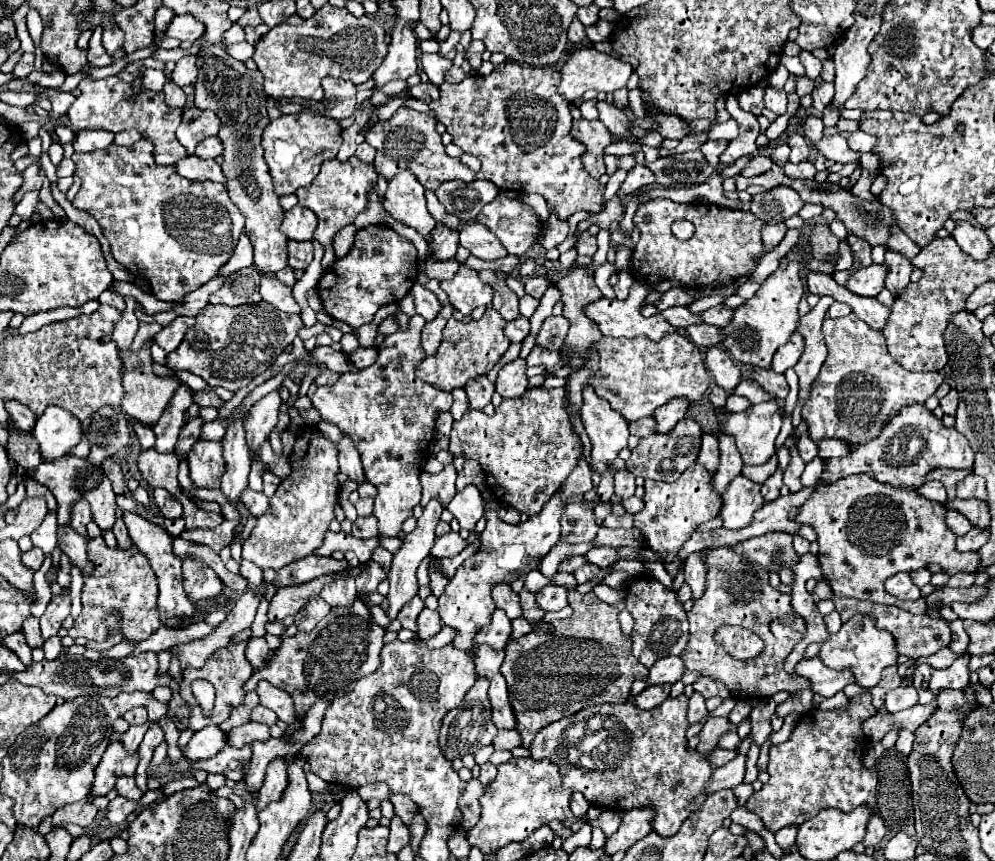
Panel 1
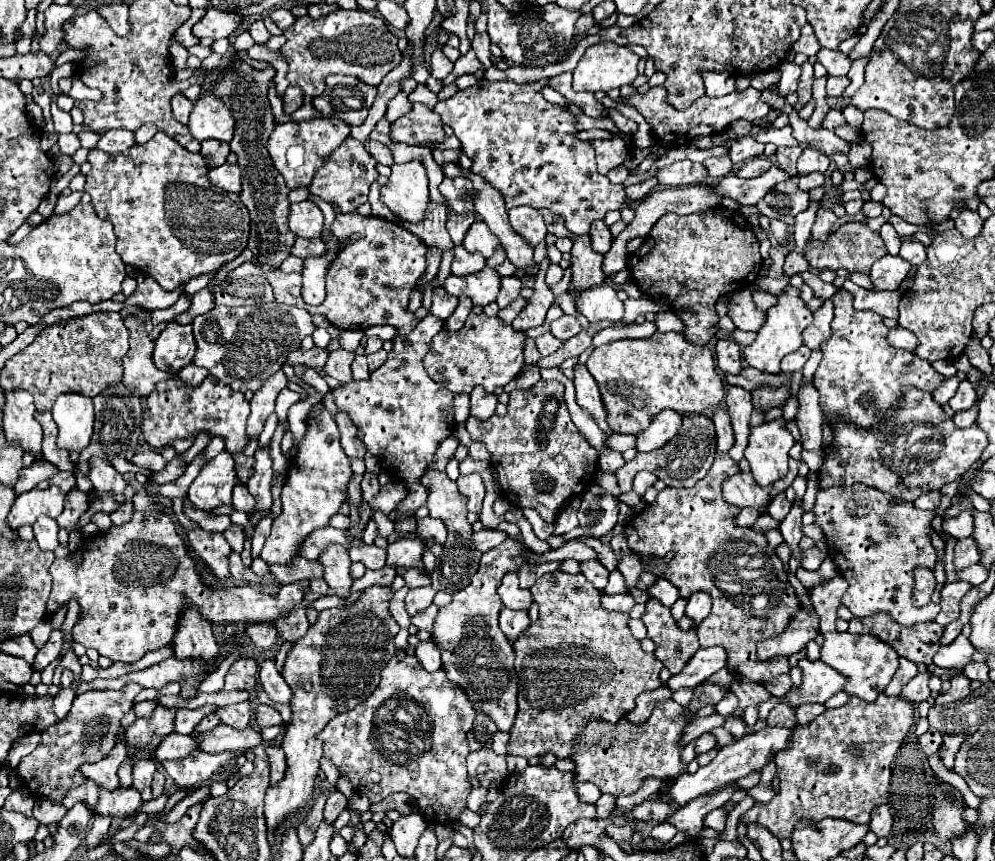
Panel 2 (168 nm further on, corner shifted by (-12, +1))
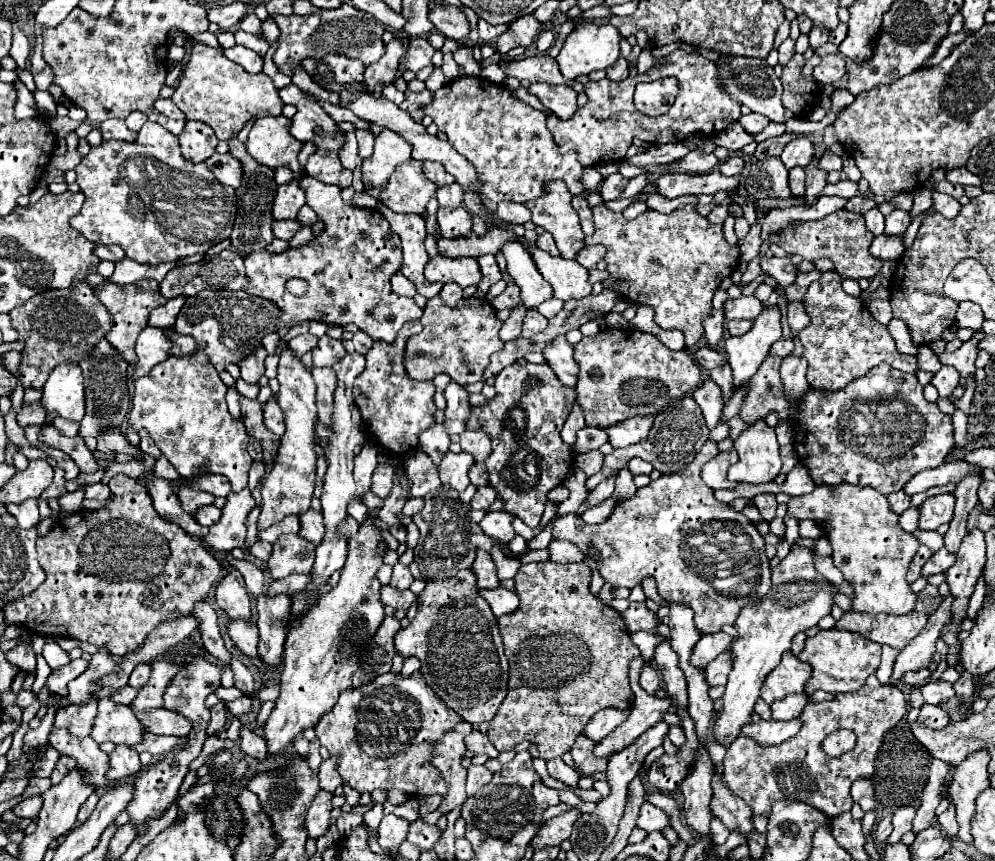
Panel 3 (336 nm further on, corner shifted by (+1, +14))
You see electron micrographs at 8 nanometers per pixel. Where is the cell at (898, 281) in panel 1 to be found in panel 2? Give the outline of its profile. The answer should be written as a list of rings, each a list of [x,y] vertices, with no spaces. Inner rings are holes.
[[[907,239],[901,243],[901,253],[905,261],[909,261],[913,267],[919,267],[925,261],[925,247],[913,239]]]

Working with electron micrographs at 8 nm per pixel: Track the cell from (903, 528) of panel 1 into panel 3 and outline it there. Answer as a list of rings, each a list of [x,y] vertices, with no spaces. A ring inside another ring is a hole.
[[[840,484],[836,490],[816,486],[814,492],[788,500],[788,516],[796,520],[812,518],[820,524],[834,548],[834,566],[854,586],[852,610],[868,614],[908,614],[914,610],[916,594],[906,582],[906,572],[920,544],[898,526],[898,514],[890,510],[886,496],[878,494],[874,488],[852,484]]]

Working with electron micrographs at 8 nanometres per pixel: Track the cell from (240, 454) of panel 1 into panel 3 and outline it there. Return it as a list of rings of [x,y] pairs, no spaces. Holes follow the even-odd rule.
[[[262,346],[262,348],[256,348],[256,352],[246,356],[244,360],[240,360],[242,380],[250,384],[258,384],[258,378],[264,374],[264,358],[266,358],[266,350]]]

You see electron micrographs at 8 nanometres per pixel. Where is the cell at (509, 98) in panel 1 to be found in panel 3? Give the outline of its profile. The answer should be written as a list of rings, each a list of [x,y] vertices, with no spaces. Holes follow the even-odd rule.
[[[460,76],[458,80],[448,82],[438,92],[434,92],[434,102],[426,106],[424,112],[434,120],[438,130],[448,136],[448,142],[456,148],[456,152],[460,152],[460,156],[466,156],[466,160],[476,168],[476,172],[480,172],[480,200],[488,210],[496,210],[496,204],[502,200],[534,200],[544,194],[544,184],[556,178],[566,182],[572,196],[584,194],[584,186],[580,184],[584,168],[576,160],[576,154],[560,154],[558,146],[552,140],[552,134],[546,128],[546,114],[510,96],[506,88],[492,84],[484,78]]]

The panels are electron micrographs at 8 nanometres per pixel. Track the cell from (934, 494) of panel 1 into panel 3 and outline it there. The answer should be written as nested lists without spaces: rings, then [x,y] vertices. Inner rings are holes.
[[[900,490],[900,492],[890,494],[890,496],[888,496],[888,502],[890,502],[892,512],[896,512],[896,514],[902,514],[904,510],[908,510],[908,508],[910,508],[910,498],[908,498],[908,496],[904,496],[904,492],[902,492],[902,490]]]

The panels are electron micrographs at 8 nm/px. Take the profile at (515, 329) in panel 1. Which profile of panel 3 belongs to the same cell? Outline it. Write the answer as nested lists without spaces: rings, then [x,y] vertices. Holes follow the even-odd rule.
[[[508,282],[508,286],[504,288],[504,292],[500,296],[496,296],[494,302],[492,302],[492,306],[496,310],[504,310],[504,308],[512,310],[512,308],[516,308],[520,304],[522,304],[522,300],[520,300],[520,288],[514,282]]]

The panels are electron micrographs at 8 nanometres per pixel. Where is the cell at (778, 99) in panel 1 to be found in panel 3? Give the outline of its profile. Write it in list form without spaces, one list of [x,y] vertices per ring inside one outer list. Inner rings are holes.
[[[784,40],[784,42],[778,46],[780,64],[786,64],[786,62],[794,56],[794,44],[796,44],[796,40]]]

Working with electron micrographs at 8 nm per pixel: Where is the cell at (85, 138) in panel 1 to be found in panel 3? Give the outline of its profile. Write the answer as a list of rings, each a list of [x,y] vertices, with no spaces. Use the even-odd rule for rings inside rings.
[[[104,120],[100,124],[100,130],[102,130],[102,136],[104,140],[120,140],[120,142],[132,142],[136,140],[136,132],[128,130],[124,120]]]

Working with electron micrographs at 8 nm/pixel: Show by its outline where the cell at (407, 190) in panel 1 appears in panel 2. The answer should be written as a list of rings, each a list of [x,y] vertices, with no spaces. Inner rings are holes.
[[[419,161],[393,165],[389,183],[381,189],[381,201],[401,221],[423,221],[431,201],[423,165]]]

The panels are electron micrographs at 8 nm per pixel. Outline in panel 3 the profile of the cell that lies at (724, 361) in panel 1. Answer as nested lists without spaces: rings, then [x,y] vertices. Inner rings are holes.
[[[712,310],[704,320],[704,336],[710,346],[716,346],[724,334],[724,310]]]

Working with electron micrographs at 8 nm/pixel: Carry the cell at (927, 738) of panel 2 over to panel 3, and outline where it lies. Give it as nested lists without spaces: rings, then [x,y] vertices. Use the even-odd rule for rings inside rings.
[[[924,704],[922,710],[920,710],[920,716],[918,720],[930,728],[944,728],[948,726],[950,722],[950,716],[948,712],[944,712],[940,706],[930,706],[930,704]]]

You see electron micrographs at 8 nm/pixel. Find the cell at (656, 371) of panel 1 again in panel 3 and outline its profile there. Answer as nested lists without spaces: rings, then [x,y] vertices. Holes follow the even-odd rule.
[[[604,328],[596,336],[582,338],[574,346],[580,366],[576,402],[584,412],[586,426],[608,428],[630,416],[656,416],[668,400],[678,400],[694,390],[702,376],[698,364],[686,350],[672,352],[656,336],[632,328]]]

